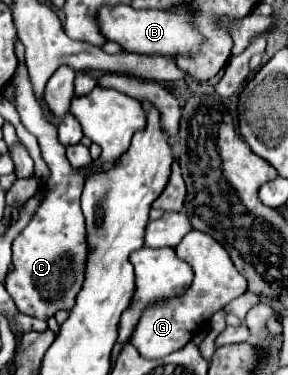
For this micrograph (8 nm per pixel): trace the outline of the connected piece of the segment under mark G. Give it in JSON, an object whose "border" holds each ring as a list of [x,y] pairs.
{"border":[[[190,230],[182,242],[174,248],[176,256],[184,262],[188,262],[194,270],[194,282],[188,288],[188,292],[180,298],[172,298],[170,302],[162,306],[152,306],[146,310],[130,338],[130,344],[140,352],[142,358],[164,358],[166,354],[172,354],[174,350],[180,350],[188,340],[192,340],[200,330],[208,326],[208,320],[214,312],[222,310],[230,300],[242,296],[246,292],[246,278],[234,270],[234,264],[230,262],[230,256],[214,238],[208,234],[202,234],[198,230]]]}

